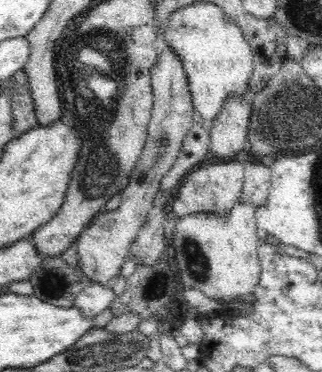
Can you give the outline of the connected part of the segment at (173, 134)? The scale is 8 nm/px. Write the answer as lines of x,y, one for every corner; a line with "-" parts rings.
168,46
157,56
157,62
151,68
151,85
154,104
148,125
148,136
141,157
129,176
129,184
120,192
115,209
103,209
97,213
96,217
84,226
82,234
79,234
75,242
81,272
89,278
90,282
103,286
107,285
111,278
120,274
121,266
129,257
129,248
146,221
155,195
159,192
161,178
177,161
181,146
195,122
195,108
192,104
185,69
179,57

